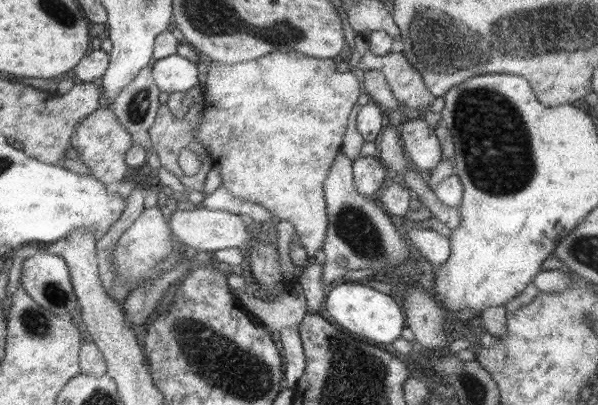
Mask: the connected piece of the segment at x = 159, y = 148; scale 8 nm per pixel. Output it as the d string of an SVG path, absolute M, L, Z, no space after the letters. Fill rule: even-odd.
M190 101L187 105L187 110L182 118L178 119L173 117L170 110L165 103L160 104L158 110L156 111L156 117L154 117L154 122L147 128L149 134L151 147L156 150L158 160L160 162L160 167L168 172L172 173L181 182L181 186L184 186L184 190L194 190L196 184L198 184L198 171L194 175L184 175L176 163L178 158L178 153L182 148L188 148L190 152L198 152L198 158L200 158L200 164L212 164L208 152L194 140L194 129L202 117L202 109L204 106L200 103L195 103Z

